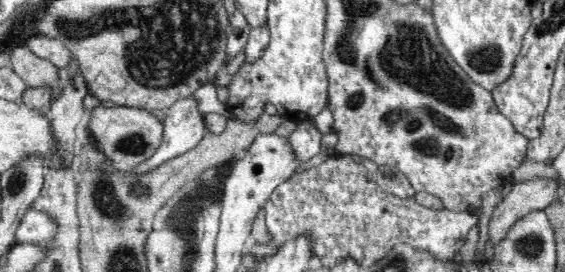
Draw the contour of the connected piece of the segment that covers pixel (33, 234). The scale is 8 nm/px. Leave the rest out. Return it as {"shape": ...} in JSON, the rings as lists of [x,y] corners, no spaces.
{"shape":[[[31,207],[20,220],[16,232],[17,243],[46,244],[58,235],[58,225],[48,214]]]}

